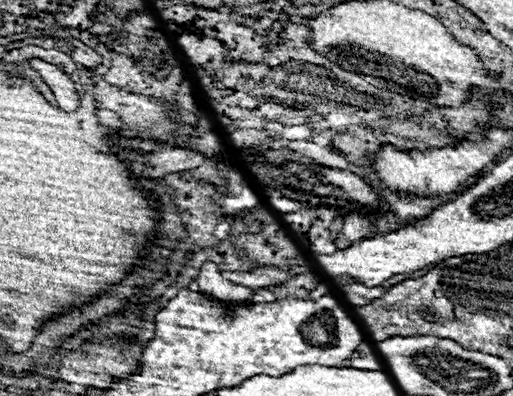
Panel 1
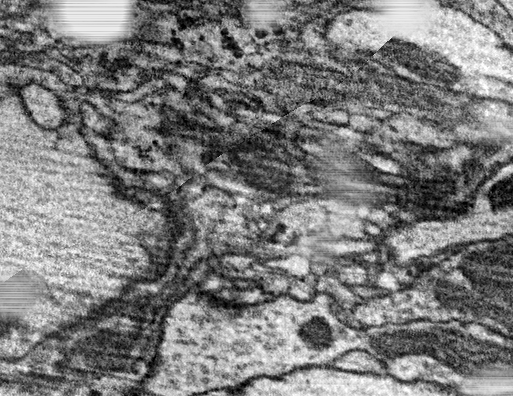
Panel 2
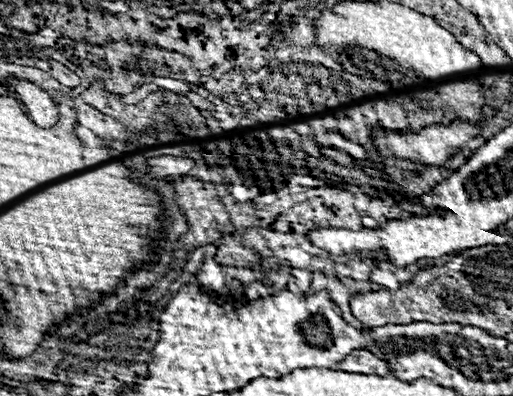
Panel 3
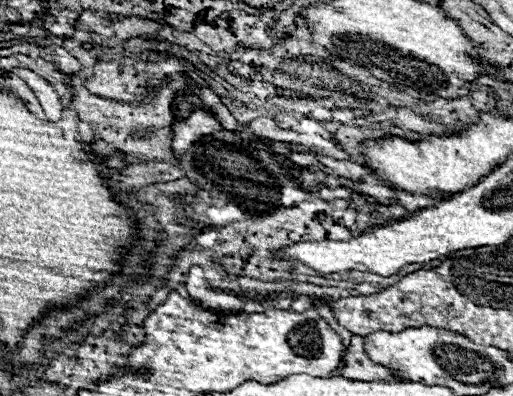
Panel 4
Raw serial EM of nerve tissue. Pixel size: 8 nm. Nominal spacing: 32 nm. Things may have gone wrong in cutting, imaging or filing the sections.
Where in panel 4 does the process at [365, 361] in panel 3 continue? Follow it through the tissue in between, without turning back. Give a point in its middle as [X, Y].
[356, 366]

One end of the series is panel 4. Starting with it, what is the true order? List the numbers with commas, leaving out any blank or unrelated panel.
4, 1, 3, 2

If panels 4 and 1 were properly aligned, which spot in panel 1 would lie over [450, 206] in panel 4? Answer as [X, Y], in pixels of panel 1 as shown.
[440, 213]

